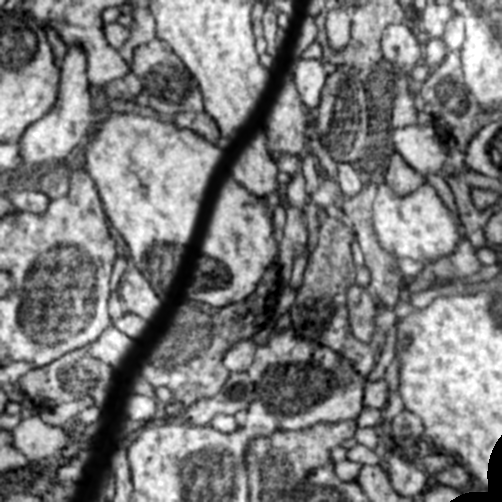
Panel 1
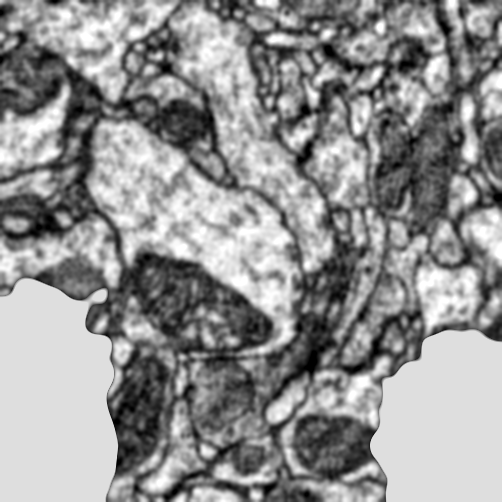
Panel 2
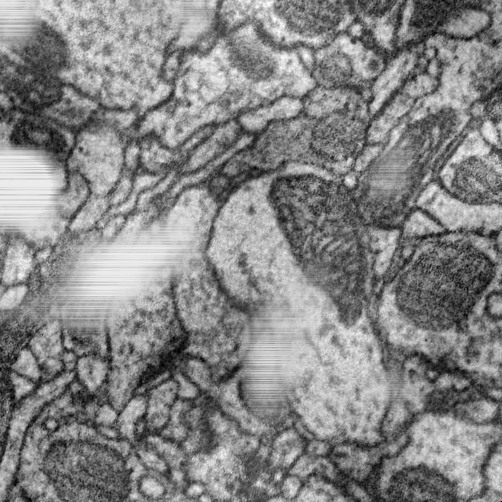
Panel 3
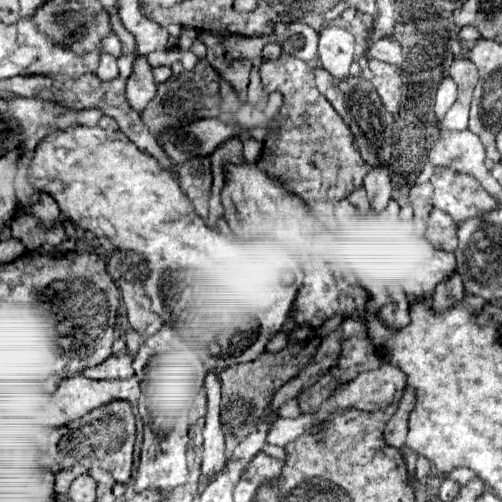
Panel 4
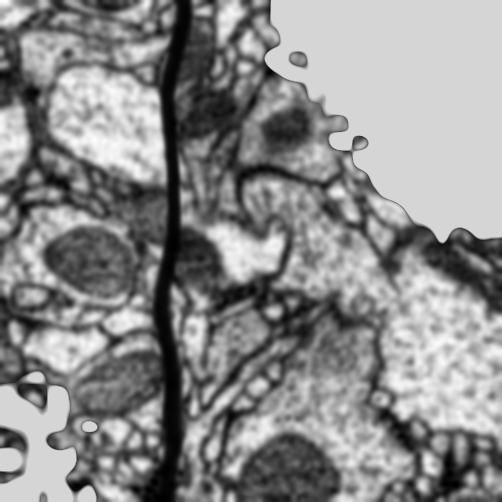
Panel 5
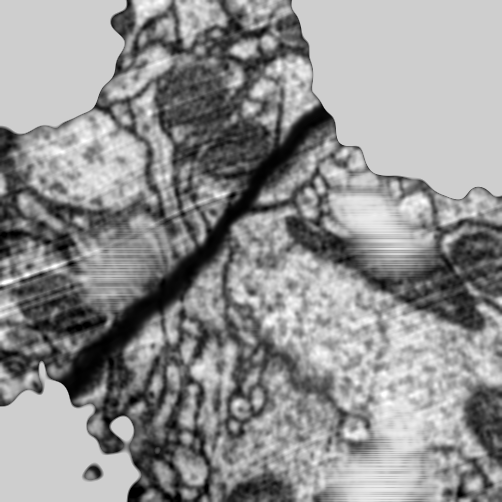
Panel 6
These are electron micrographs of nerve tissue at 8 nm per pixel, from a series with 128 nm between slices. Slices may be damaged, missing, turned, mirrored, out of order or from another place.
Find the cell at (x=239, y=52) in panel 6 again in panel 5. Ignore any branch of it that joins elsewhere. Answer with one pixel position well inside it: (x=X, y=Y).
(x=207, y=11)

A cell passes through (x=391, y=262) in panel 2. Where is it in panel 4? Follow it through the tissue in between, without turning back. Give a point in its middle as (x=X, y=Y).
(x=421, y=196)

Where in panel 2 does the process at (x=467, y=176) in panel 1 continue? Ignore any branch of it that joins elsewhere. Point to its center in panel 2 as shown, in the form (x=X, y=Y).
(x=499, y=140)

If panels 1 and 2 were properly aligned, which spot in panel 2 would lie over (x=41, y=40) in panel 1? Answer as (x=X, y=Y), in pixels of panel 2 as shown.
(x=67, y=74)

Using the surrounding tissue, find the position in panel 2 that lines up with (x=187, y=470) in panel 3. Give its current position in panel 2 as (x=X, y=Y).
(x=234, y=31)

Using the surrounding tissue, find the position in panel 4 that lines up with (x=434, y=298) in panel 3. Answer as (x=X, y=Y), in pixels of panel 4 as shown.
(x=76, y=311)

